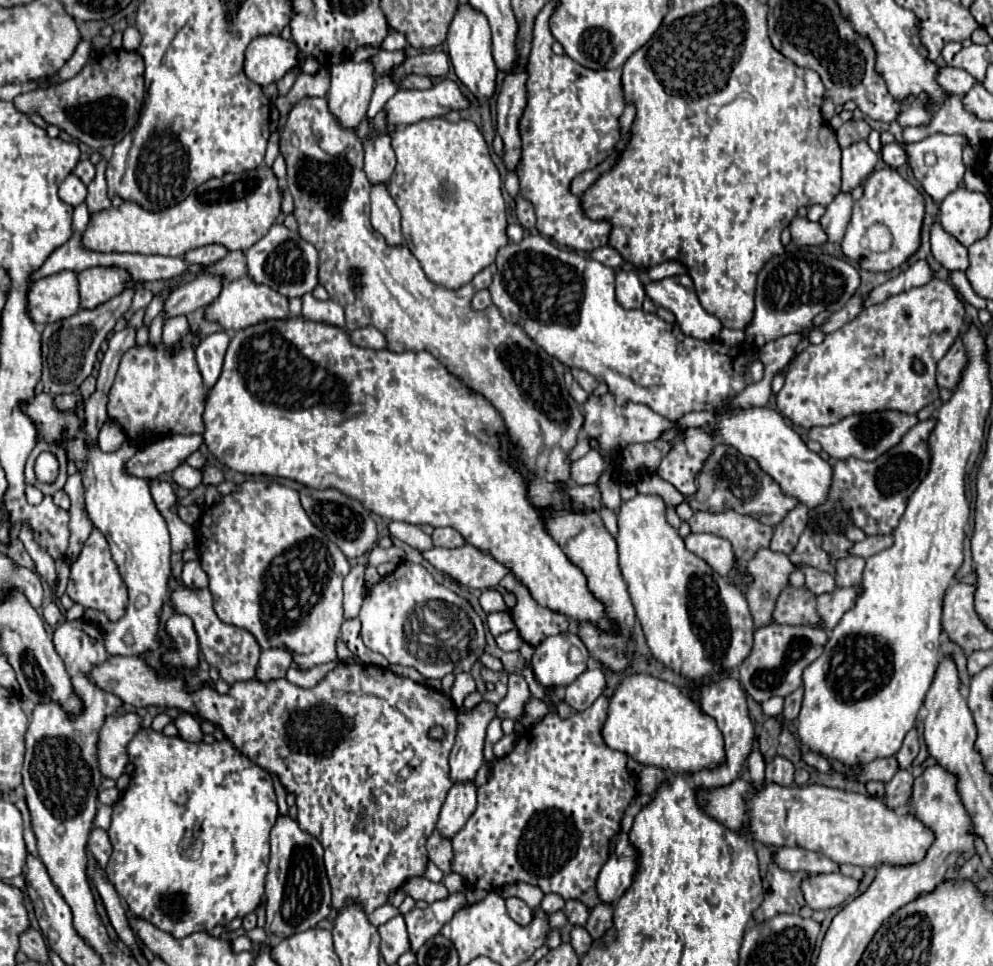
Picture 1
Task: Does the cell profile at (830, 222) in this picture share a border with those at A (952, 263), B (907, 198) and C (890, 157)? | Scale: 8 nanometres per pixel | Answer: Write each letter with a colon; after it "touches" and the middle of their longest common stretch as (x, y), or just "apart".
A: apart
B: touches (849, 221)
C: apart

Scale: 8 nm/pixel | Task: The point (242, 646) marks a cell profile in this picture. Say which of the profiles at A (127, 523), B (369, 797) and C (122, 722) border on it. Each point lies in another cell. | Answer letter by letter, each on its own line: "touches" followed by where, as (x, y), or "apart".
A: touches (168, 586)
B: touches (242, 681)
C: apart

